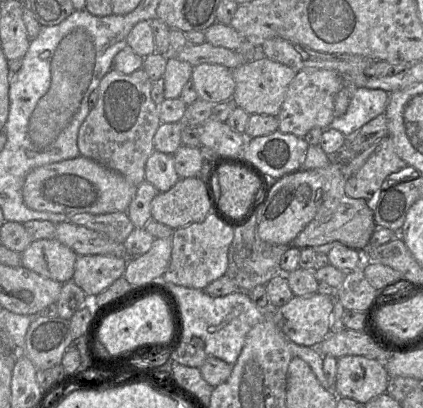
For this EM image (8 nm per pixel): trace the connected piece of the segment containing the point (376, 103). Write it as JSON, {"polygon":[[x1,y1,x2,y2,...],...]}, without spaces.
{"polygon":[[356,88,346,112,335,116,328,128,339,130,346,137,352,136,364,124,385,112,389,97,390,93,382,89]]}

